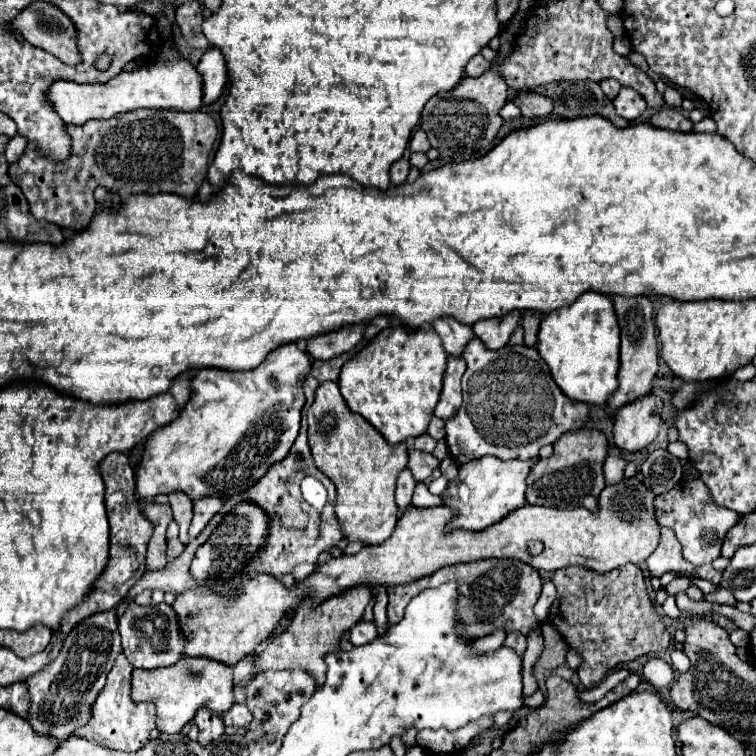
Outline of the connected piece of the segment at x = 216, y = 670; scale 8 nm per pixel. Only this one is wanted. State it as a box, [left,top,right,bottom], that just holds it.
[132,658,234,734]

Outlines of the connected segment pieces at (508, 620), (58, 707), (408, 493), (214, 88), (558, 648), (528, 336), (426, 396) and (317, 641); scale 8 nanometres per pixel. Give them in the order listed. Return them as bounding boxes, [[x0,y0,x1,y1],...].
[[388,560,542,636],[26,610,122,742],[396,468,416,510],[196,46,228,104],[532,620,568,694],[522,312,542,346],[338,326,448,444],[254,584,372,684]]

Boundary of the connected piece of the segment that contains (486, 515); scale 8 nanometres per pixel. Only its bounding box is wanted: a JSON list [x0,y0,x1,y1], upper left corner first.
[444,456,536,530]

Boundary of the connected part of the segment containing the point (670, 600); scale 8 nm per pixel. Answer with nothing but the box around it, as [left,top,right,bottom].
[662,595,682,620]

